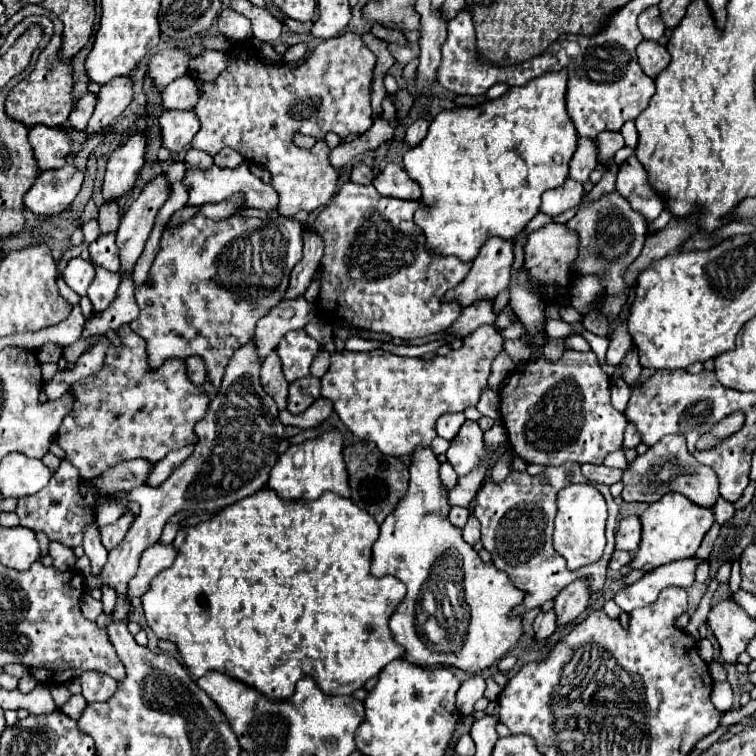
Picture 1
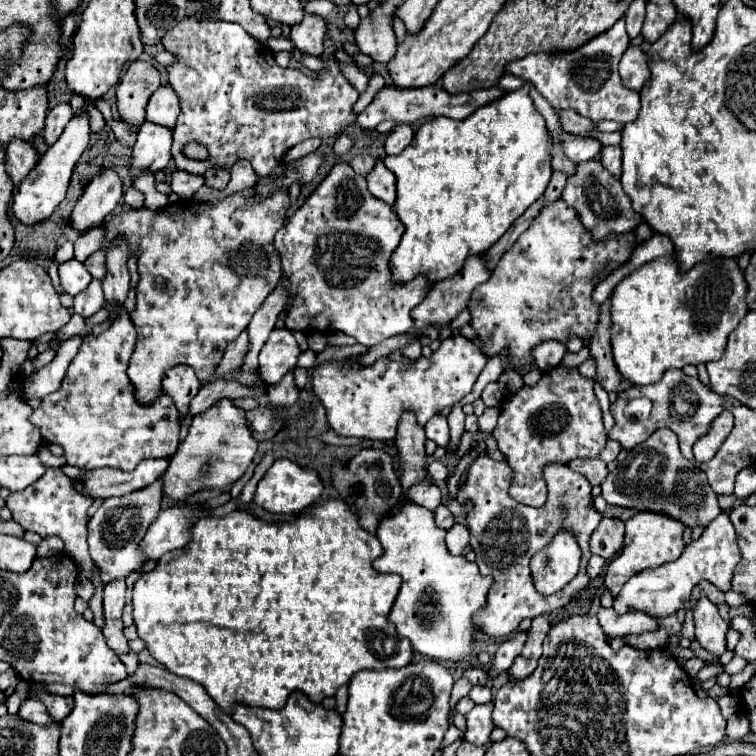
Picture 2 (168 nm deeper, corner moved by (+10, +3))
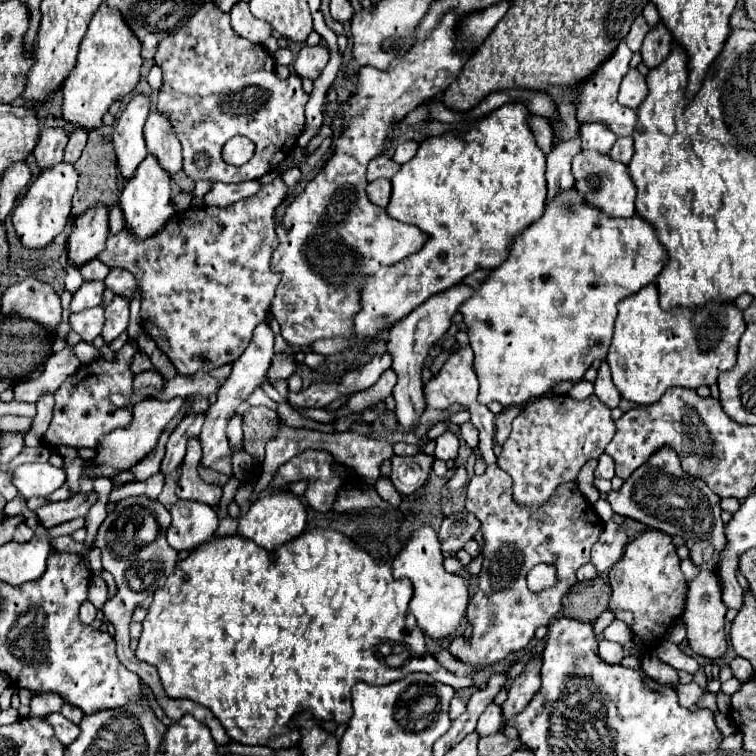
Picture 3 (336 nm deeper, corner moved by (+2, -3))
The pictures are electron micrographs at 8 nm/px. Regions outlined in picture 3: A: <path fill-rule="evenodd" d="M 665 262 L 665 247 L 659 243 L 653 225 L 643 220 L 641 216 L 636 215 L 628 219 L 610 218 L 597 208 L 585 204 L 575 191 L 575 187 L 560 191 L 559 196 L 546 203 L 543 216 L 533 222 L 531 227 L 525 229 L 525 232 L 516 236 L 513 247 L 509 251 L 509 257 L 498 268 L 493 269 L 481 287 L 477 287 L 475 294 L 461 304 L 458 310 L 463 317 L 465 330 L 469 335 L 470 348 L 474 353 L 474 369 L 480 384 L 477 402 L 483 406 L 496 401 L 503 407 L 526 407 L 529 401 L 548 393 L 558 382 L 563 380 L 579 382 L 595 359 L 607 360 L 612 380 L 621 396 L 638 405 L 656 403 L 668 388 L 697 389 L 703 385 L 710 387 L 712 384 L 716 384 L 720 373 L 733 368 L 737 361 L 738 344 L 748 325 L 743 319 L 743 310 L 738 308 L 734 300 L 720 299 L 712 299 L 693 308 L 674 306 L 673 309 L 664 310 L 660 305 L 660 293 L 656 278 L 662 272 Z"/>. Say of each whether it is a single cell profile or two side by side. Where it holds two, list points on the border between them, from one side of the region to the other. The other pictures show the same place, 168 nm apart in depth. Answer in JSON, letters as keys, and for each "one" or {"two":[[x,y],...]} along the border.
{"A":{"two":[[655,282],[647,283],[616,304],[614,330],[606,358]]}}

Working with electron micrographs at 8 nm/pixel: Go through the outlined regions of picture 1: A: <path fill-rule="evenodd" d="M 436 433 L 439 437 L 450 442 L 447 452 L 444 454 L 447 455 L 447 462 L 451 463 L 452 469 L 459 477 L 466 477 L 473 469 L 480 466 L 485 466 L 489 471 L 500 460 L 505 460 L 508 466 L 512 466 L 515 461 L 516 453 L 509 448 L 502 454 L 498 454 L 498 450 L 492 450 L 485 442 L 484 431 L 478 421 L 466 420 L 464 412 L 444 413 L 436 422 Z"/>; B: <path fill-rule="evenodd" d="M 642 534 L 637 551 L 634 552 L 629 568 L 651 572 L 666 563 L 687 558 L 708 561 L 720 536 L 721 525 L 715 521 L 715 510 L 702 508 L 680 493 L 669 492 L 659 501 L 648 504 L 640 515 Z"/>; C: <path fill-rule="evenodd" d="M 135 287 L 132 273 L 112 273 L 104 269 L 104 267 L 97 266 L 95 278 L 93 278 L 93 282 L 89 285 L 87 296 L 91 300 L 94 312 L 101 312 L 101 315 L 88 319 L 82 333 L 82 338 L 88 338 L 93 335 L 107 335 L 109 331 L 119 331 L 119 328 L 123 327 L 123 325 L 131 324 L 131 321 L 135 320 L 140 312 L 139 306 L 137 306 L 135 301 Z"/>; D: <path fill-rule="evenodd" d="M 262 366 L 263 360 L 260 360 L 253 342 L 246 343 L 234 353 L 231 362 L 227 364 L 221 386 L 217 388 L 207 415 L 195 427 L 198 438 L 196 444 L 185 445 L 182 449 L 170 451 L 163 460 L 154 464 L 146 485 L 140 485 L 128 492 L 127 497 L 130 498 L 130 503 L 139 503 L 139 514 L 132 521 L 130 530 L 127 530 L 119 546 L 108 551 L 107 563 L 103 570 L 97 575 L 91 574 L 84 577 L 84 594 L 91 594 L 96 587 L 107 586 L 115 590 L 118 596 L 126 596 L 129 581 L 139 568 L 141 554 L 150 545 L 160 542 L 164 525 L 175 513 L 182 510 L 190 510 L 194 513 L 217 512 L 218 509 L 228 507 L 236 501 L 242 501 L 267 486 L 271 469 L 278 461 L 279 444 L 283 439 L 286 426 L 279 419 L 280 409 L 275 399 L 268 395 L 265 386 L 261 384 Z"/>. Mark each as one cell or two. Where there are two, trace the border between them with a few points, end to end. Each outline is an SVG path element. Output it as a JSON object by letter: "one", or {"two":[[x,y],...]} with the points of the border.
{"A":{"two":[[465,419],[450,439],[450,442]]},"B":{"two":[[716,522],[700,540],[700,544],[694,552],[694,557]]},"C":{"two":[[121,274],[114,298],[101,312]]},"D":{"two":[[195,444],[191,454],[163,482],[154,486],[146,484]]}}

